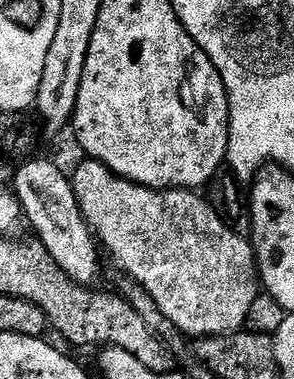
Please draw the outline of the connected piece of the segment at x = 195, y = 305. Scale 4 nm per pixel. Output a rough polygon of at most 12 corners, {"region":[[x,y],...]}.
{"region":[[72,171],[97,242],[183,336],[246,327],[251,240],[194,189]]}

